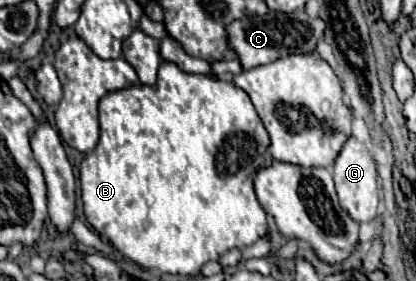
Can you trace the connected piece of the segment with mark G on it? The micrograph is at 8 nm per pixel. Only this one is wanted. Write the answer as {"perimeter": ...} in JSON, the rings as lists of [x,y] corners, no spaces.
{"perimeter":[[[348,137],[348,141],[342,145],[332,165],[332,177],[340,199],[340,207],[358,223],[372,221],[378,209],[378,183],[376,183],[378,173],[376,173],[376,163],[362,141],[358,141],[356,137]]]}

